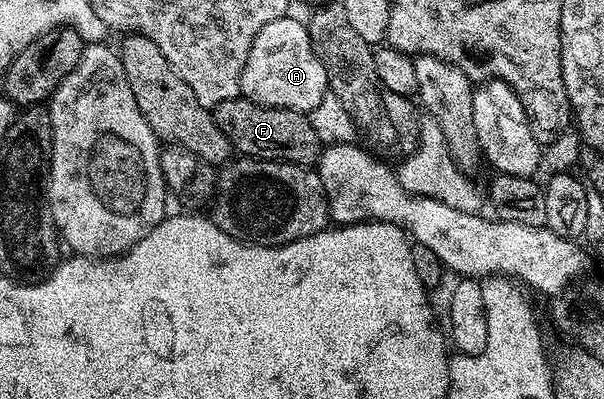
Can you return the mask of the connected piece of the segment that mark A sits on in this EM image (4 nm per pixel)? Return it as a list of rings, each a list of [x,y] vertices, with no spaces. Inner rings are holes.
[[[284,16],[265,24],[261,32],[253,40],[253,48],[249,48],[249,60],[245,60],[245,68],[239,77],[239,89],[242,97],[256,102],[262,106],[276,106],[282,110],[298,110],[310,112],[321,104],[323,95],[328,93],[327,73],[321,64],[321,60],[315,54],[309,40],[309,32],[302,21]]]

